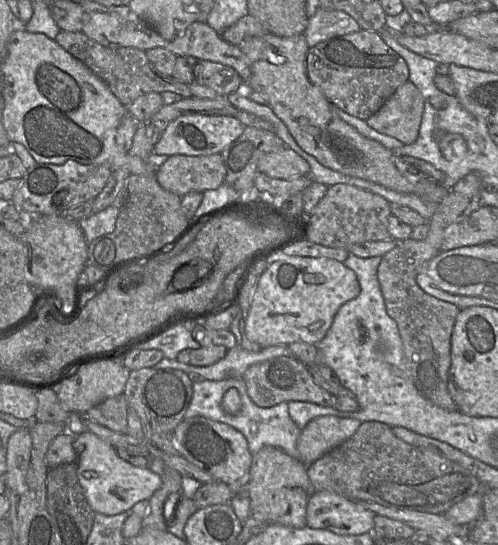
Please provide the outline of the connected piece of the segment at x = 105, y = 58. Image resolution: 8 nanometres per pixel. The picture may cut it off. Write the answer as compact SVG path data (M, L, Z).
M61 30L54 40L106 83L124 106L130 105L139 96L151 92L168 91L177 93L183 98L192 97L189 85L176 80L173 76L163 75L155 70L147 59L146 51L133 47L108 48L92 40L82 31Z

